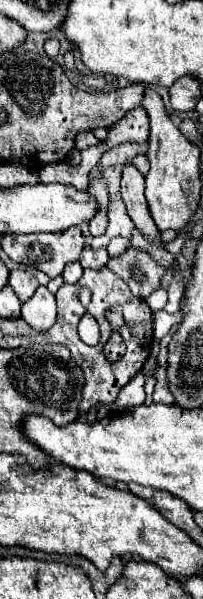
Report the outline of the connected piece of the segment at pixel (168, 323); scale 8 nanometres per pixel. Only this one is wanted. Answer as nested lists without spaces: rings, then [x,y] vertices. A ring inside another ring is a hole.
[[[182,307],[175,315],[165,315],[163,311],[155,312],[153,321],[154,337],[161,339],[169,332],[173,325],[180,323],[181,319]]]

